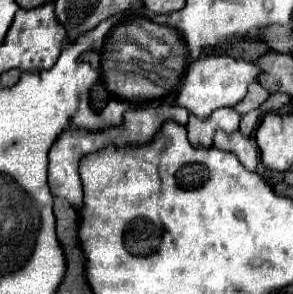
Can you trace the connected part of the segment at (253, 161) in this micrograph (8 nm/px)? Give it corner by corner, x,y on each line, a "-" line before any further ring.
216,131
214,147
234,153
248,171
256,171
256,167
258,167
258,145
252,137
246,137
240,131
230,133
230,135
224,131

